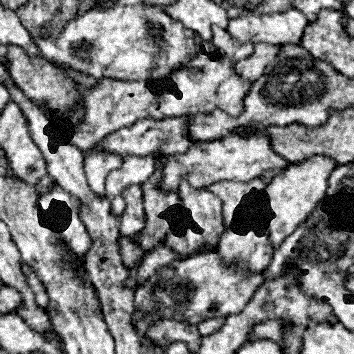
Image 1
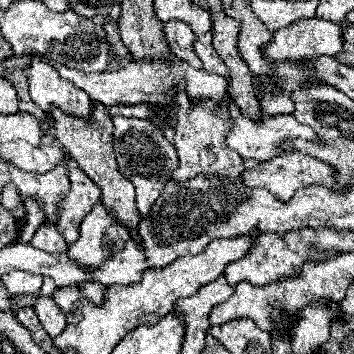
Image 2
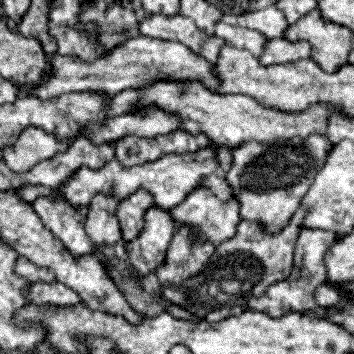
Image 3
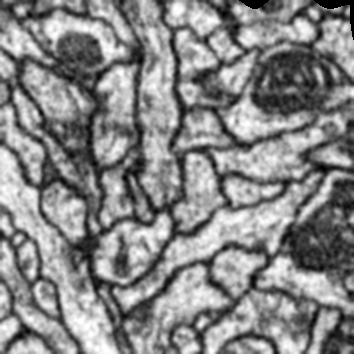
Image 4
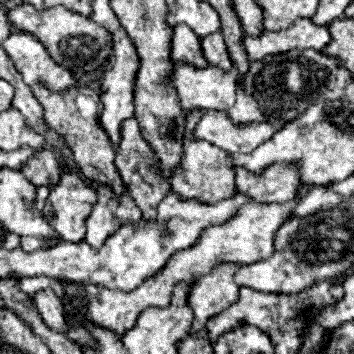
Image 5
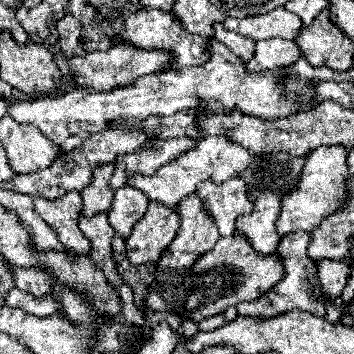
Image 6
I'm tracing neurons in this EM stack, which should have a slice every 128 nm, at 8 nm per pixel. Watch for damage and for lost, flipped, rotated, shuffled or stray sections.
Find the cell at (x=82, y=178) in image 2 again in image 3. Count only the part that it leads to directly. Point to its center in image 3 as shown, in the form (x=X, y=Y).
(x=66, y=223)

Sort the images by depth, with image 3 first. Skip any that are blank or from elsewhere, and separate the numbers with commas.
3, 6, 1, 4, 5, 2

